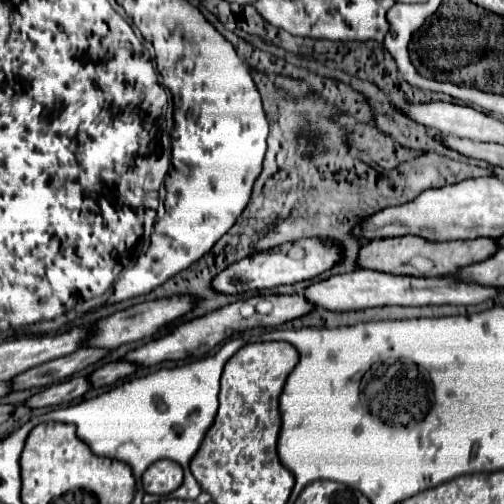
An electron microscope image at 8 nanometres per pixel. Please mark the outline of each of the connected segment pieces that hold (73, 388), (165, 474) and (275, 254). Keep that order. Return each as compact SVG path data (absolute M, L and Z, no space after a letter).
M71 377L67 381L55 383L29 399L25 399L25 407L39 409L39 407L53 407L53 405L69 405L71 401L83 397L91 385L87 383L87 377Z
M169 459L155 461L145 473L143 473L143 489L145 493L153 495L169 495L175 491L183 481L183 469L179 463Z
M301 239L295 243L283 243L275 249L259 251L255 255L249 255L247 259L241 259L227 269L223 269L213 281L211 287L217 293L225 295L237 295L245 291L261 291L261 289L271 289L277 285L287 285L287 283L297 283L303 279L313 279L321 275L323 271L331 269L341 257L339 247L327 247L323 239Z

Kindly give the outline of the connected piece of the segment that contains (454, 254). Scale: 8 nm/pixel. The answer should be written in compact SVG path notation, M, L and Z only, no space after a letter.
M417 235L403 237L387 237L363 243L357 255L359 269L373 269L393 275L413 275L413 277L443 277L455 273L459 267L471 265L475 261L483 261L497 251L493 239L473 239L473 241L443 241L431 243L427 239L419 239Z

